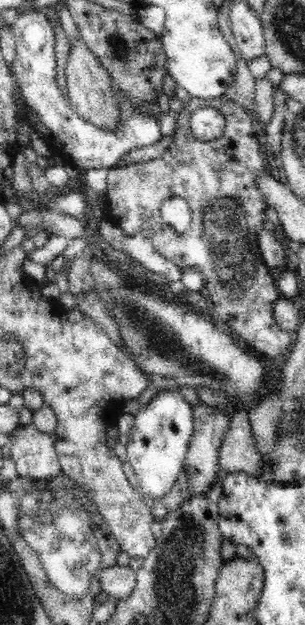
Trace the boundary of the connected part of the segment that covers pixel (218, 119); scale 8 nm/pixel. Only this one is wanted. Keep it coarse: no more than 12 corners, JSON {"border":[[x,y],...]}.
{"border":[[215,107],[194,110],[189,134],[204,143],[217,139],[225,118]]}

